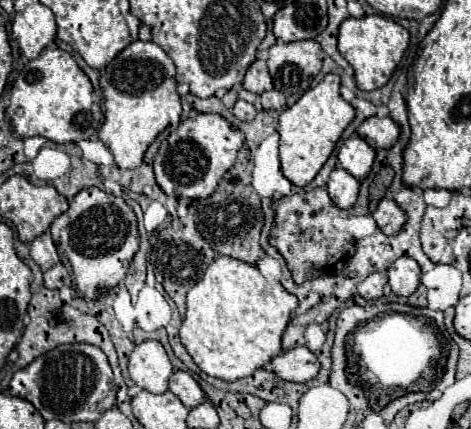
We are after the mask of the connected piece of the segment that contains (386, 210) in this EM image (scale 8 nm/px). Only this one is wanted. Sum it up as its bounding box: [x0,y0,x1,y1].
[374,198,406,236]

